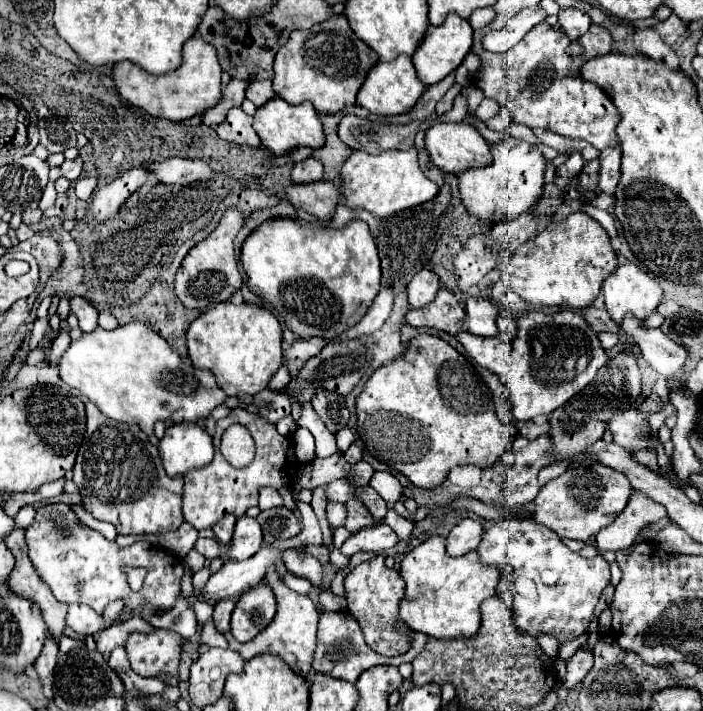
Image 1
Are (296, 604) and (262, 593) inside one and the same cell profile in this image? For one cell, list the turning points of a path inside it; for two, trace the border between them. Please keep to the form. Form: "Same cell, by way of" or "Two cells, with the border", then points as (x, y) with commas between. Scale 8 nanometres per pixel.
Two cells, with the border (230, 631), (239, 643), (248, 643), (271, 624), (276, 613), (276, 597), (272, 588), (265, 581)

